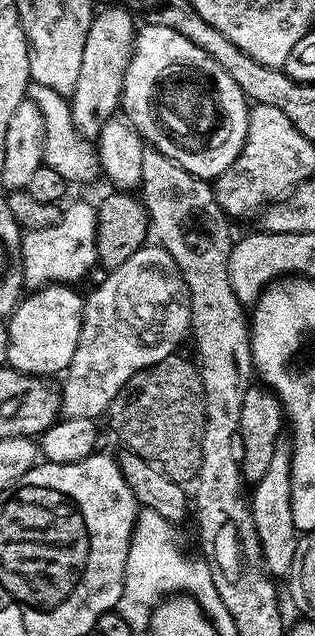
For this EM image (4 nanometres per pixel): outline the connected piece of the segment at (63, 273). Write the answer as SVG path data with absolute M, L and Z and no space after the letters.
M75 201L68 209L59 214L59 221L53 227L44 229L28 229L23 233L21 243L21 259L23 260L23 284L32 290L42 289L52 283L79 283L83 276L97 265L98 247L95 236L98 234L98 215L96 206L87 201Z

